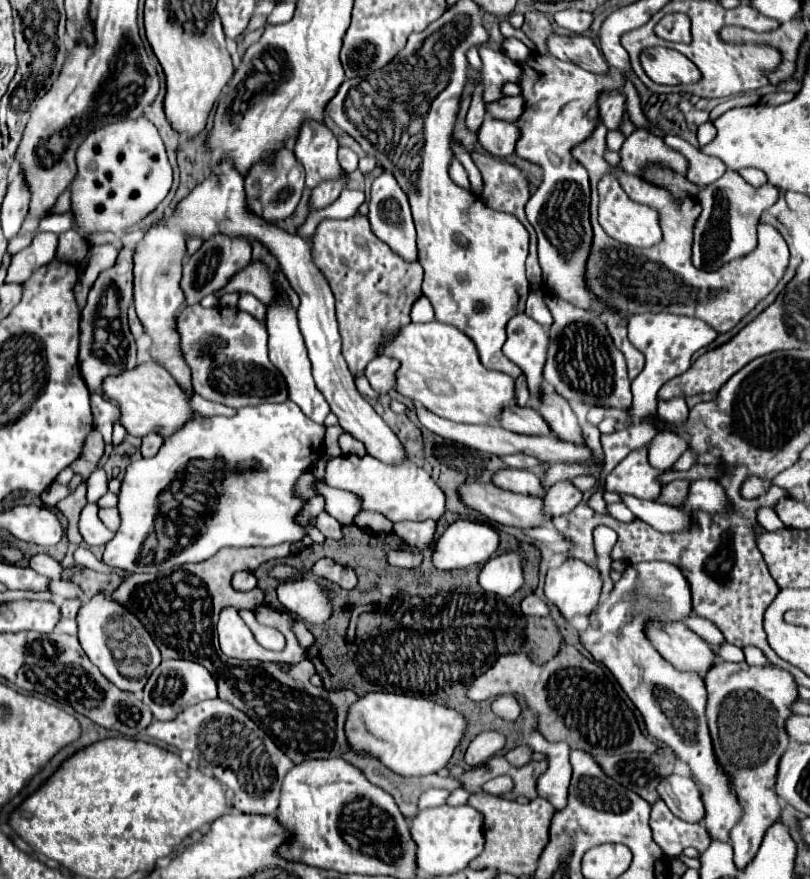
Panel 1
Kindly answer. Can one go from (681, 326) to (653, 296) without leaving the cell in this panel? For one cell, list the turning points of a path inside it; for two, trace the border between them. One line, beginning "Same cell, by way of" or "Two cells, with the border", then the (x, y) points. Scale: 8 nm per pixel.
Two cells, with the border (628, 327), (628, 318), (633, 315), (672, 313), (673, 315), (702, 319), (705, 323), (711, 325), (717, 333)

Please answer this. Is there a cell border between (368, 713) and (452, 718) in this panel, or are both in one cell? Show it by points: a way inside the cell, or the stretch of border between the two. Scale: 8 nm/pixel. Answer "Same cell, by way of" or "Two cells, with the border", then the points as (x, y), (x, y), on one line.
Same cell, by way of (410, 726)

